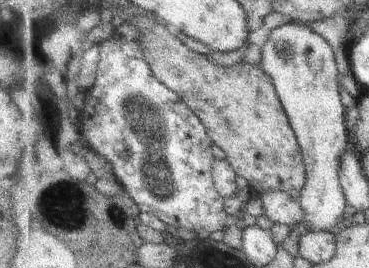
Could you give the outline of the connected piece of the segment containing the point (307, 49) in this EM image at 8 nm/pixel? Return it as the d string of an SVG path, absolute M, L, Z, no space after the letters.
M292 21L271 30L267 41L261 46L261 51L260 66L272 77L274 85L277 87L277 94L285 107L286 115L289 116L305 159L307 184L302 190L302 197L299 201L306 212L304 227L328 232L338 223L343 223L342 217L344 217L346 205L349 204L341 184L341 157L345 154L346 145L348 145L347 109L340 97L341 86L338 83L338 76L341 73L333 47L306 24Z

